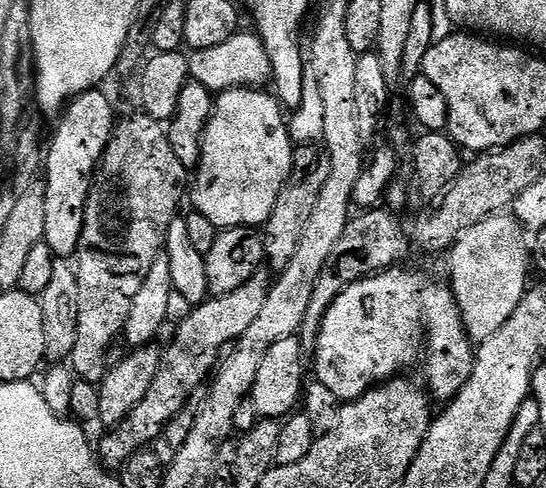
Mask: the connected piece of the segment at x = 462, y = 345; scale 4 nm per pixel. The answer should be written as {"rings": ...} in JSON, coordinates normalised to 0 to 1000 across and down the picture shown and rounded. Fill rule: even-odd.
{"rings":[[[714,549],[700,553],[696,561],[681,561],[676,570],[658,572],[628,598],[621,598],[606,631],[599,631],[588,678],[581,684],[581,730],[575,738],[571,732],[570,758],[571,764],[573,758],[581,764],[579,781],[614,803],[626,828],[648,824],[685,791],[696,791],[700,783],[711,783],[712,777],[747,760],[742,756],[760,748],[771,725],[771,699],[777,693],[786,699],[786,727],[778,734],[778,766],[786,773],[782,791],[799,822],[802,816],[808,828],[821,826],[844,801],[848,787],[855,787],[863,770],[870,709],[852,678],[828,584],[815,580],[813,586],[808,578],[791,578],[782,564],[769,561],[764,553],[734,551],[742,549]]]}

